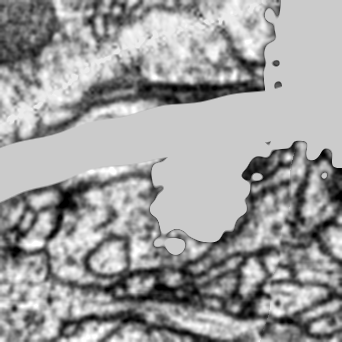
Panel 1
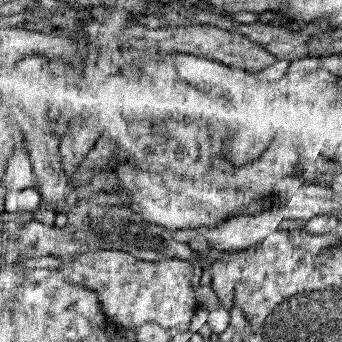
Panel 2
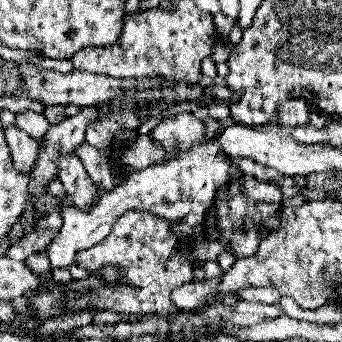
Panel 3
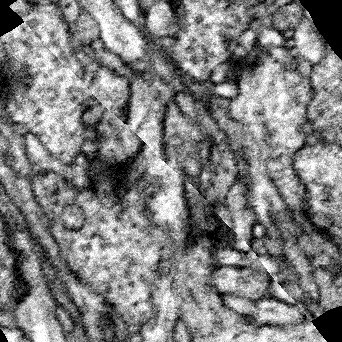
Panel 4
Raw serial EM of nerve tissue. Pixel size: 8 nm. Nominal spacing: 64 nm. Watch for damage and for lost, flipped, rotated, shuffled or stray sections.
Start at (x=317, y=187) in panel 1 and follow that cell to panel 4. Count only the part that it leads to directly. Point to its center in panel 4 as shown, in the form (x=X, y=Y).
(x=277, y=313)

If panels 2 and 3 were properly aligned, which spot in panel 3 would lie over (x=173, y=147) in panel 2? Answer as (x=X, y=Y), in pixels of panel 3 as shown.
(x=175, y=193)

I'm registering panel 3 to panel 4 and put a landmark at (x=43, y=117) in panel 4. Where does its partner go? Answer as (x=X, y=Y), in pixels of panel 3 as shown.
(x=285, y=272)

